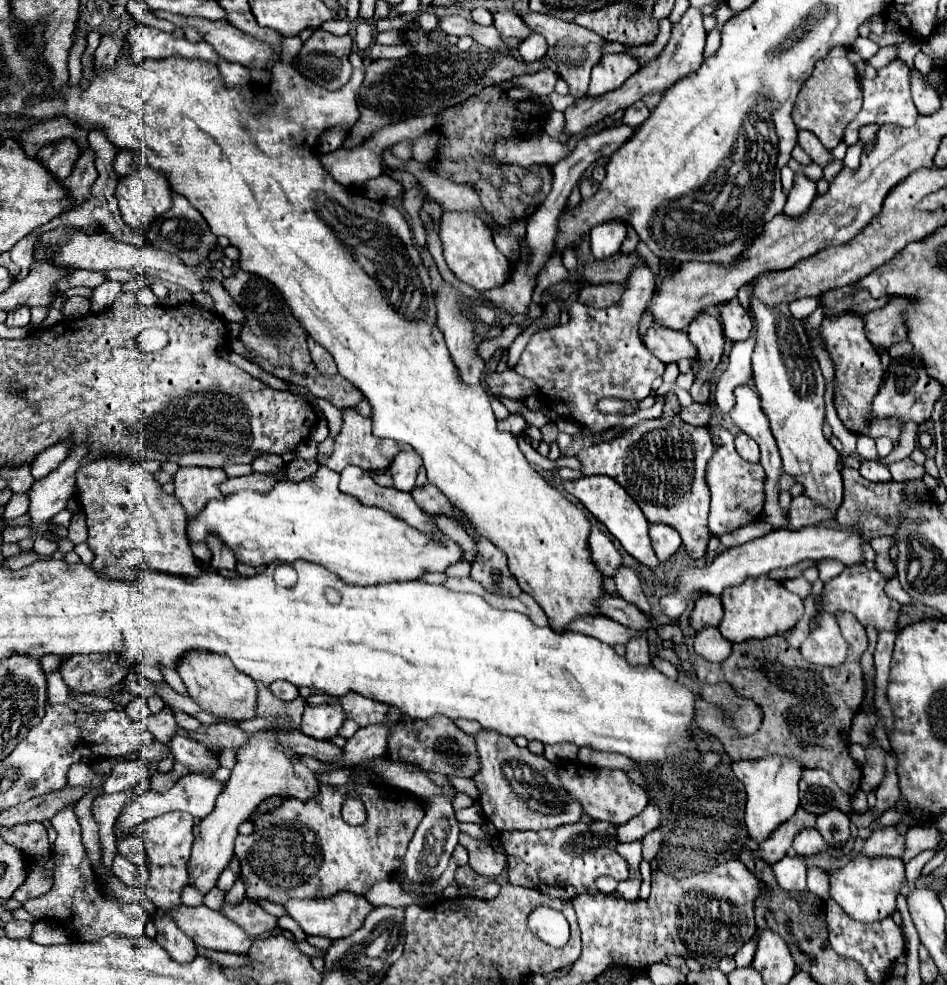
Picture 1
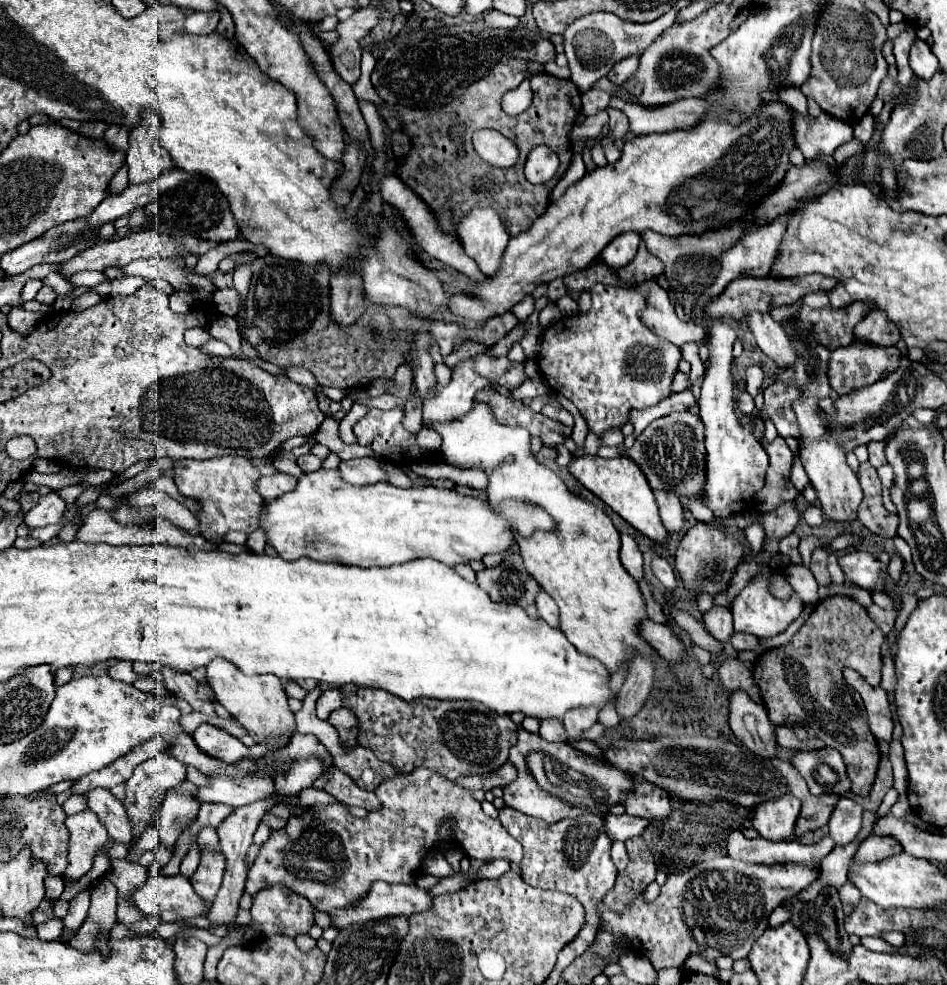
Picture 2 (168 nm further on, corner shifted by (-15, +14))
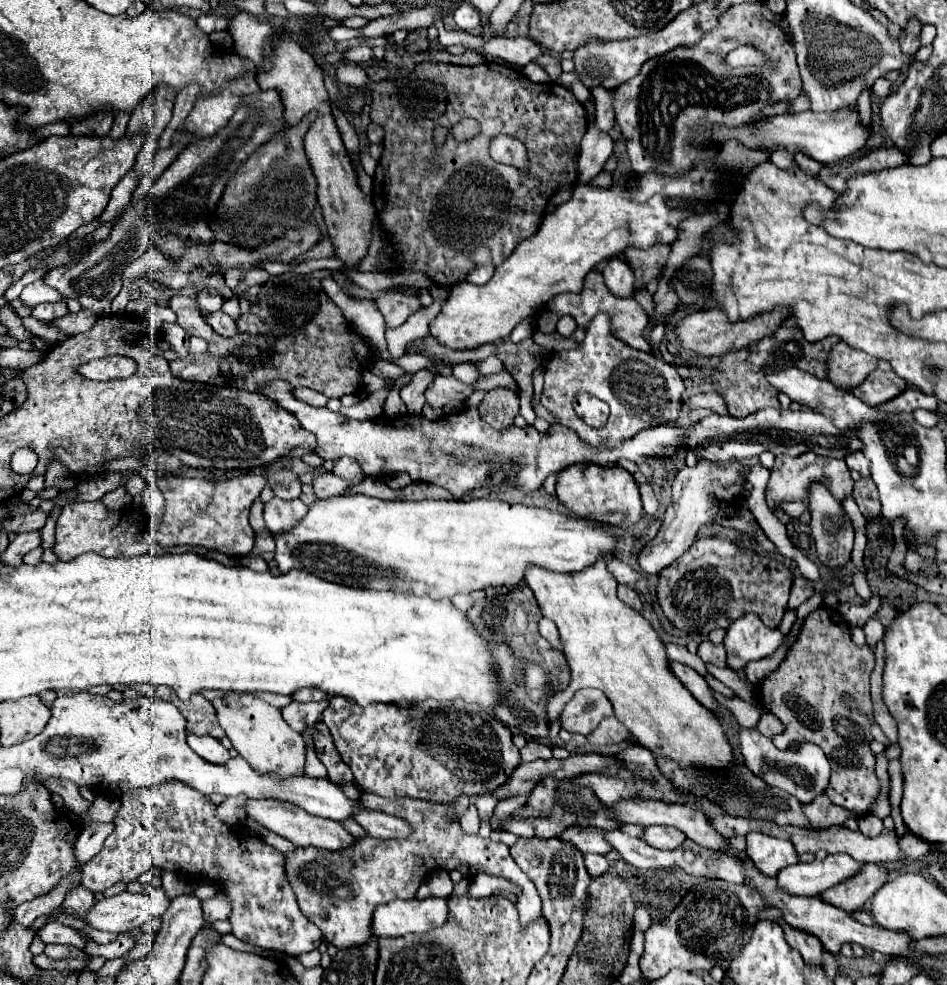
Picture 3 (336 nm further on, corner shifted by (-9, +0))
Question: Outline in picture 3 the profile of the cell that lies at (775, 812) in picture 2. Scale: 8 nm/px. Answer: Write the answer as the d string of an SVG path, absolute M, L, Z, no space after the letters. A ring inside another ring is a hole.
M761 832L747 834L747 856L767 876L777 876L781 868L797 862L797 852L789 840Z

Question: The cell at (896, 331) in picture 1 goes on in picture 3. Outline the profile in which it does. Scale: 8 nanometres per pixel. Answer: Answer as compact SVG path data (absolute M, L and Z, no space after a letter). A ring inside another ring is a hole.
M837 342L829 354L829 380L837 388L851 388L861 384L875 368L877 358L863 350L857 350L845 342Z

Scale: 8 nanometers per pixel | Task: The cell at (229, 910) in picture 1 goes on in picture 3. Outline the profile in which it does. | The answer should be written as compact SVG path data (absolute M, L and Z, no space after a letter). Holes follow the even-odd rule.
M165 780L155 786L141 786L135 788L127 794L121 796L121 808L113 820L115 830L107 836L103 850L93 856L85 868L83 868L83 878L81 884L91 890L91 892L105 892L109 886L115 882L133 882L139 878L141 872L149 870L151 866L171 870L179 876L189 876L197 874L203 876L215 884L225 884L223 888L231 902L233 902L233 912L231 912L231 924L233 924L233 934L249 942L253 946L265 948L265 950L277 950L285 952L291 956L299 956L305 952L315 950L323 936L321 930L309 924L309 920L303 916L303 912L297 908L297 900L293 896L293 890L289 884L285 884L285 868L283 868L283 854L265 844L263 840L247 840L245 832L233 832L231 826L221 822L215 816L215 806L209 804L207 796L201 792L189 788L187 784L181 784L177 780Z

